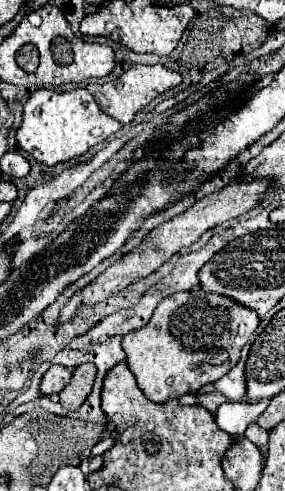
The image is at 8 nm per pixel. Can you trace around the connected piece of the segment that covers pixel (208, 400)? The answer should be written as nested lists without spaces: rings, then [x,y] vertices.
[[[205,392],[197,400],[197,404],[201,404],[203,408],[209,408],[211,414],[215,414],[217,406],[220,406],[223,402],[229,401],[222,394],[219,394],[219,392]]]

